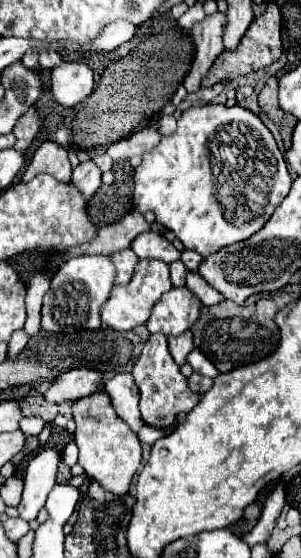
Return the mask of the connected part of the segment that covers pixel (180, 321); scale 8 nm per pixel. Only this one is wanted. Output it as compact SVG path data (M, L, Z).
M171 288L153 306L145 326L151 334L163 332L165 336L179 336L199 318L199 308L199 298L193 298L187 288Z

